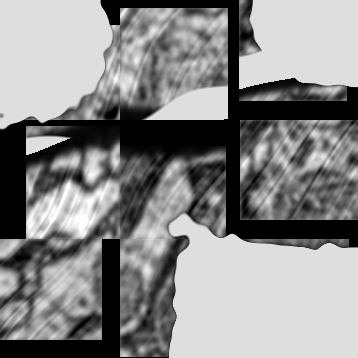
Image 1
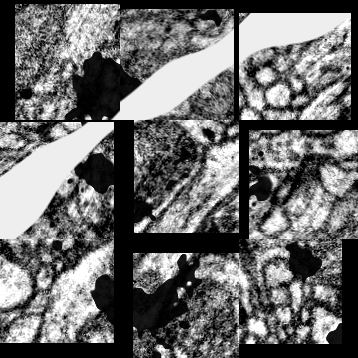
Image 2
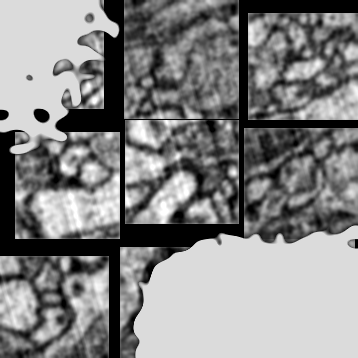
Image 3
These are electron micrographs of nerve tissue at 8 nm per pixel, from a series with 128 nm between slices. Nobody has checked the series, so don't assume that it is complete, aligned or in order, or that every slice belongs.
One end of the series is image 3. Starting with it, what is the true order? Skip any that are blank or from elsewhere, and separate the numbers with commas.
3, 1, 2

